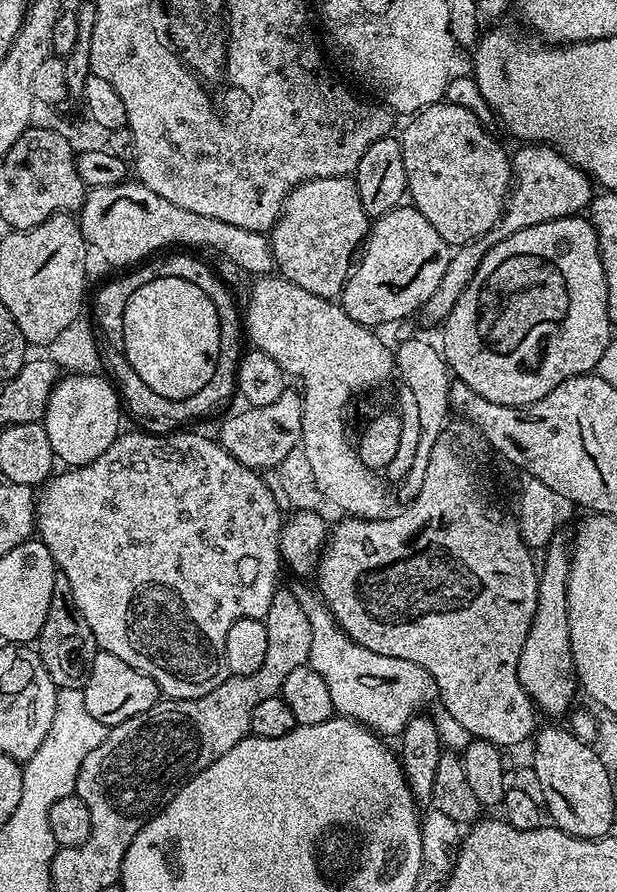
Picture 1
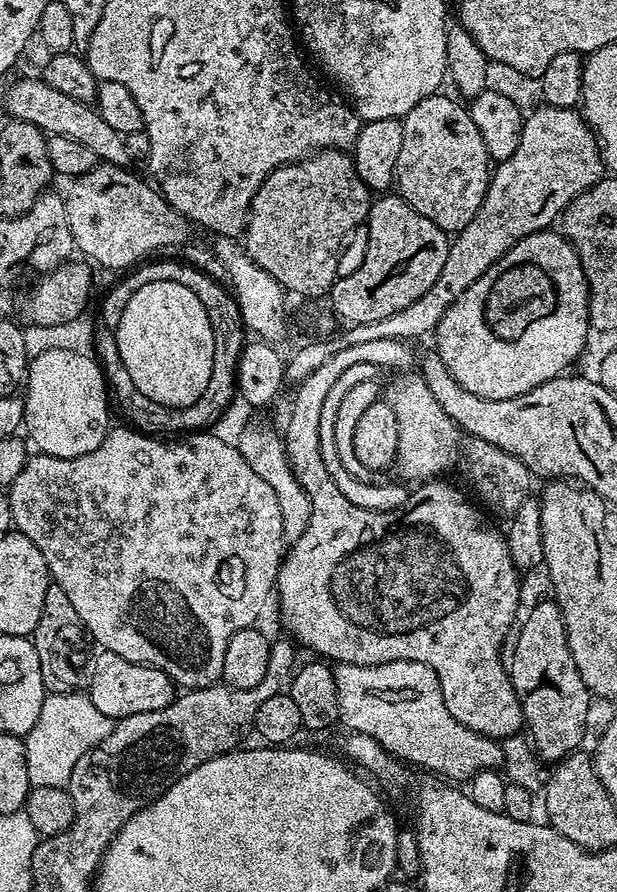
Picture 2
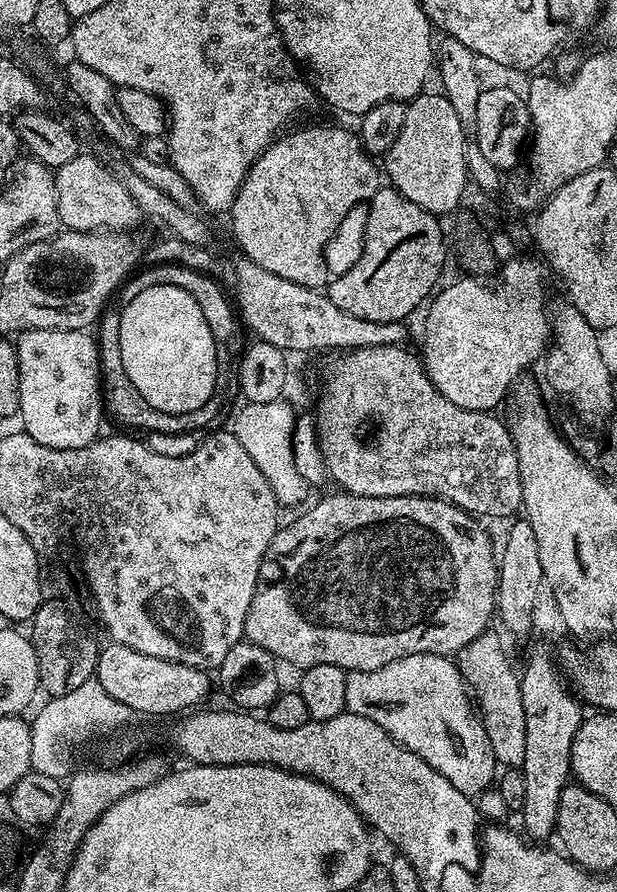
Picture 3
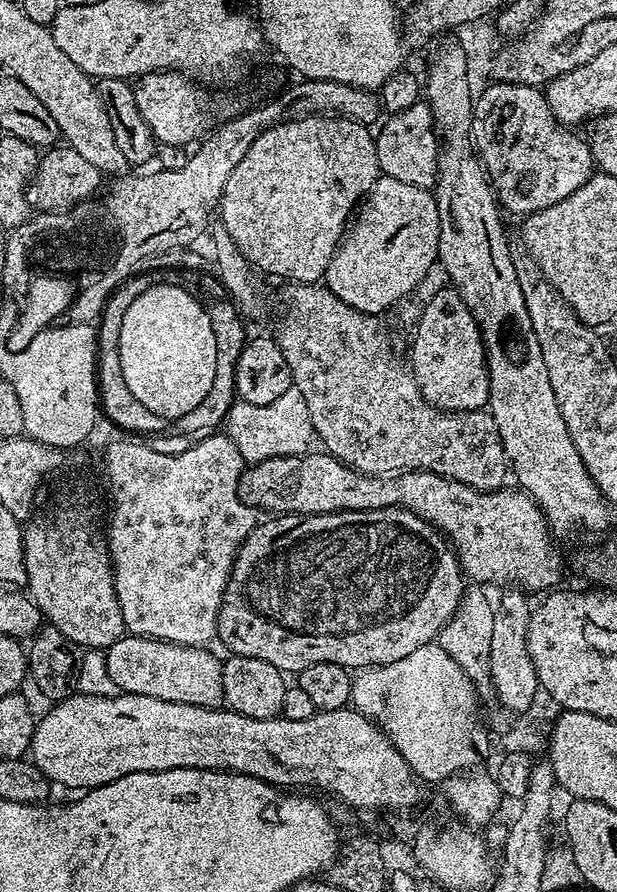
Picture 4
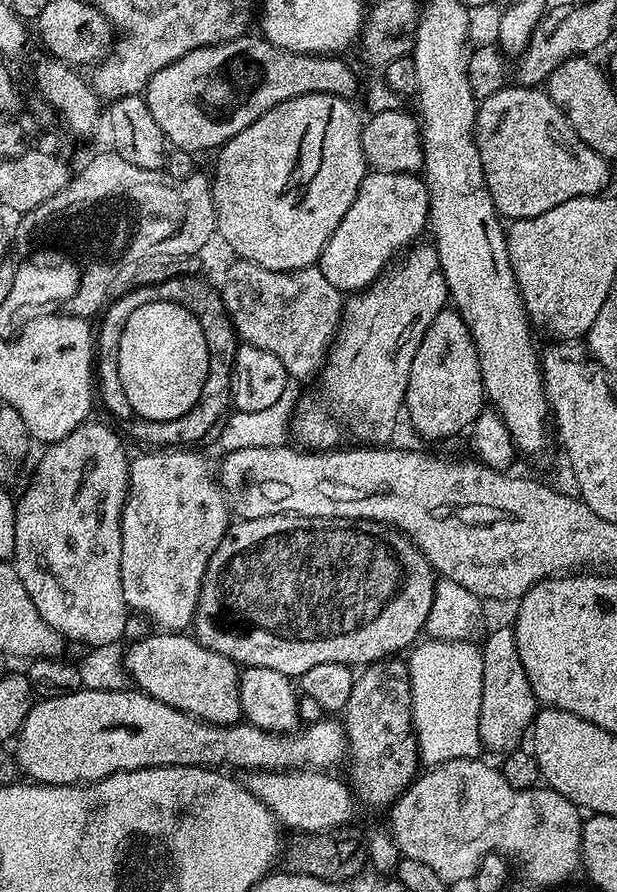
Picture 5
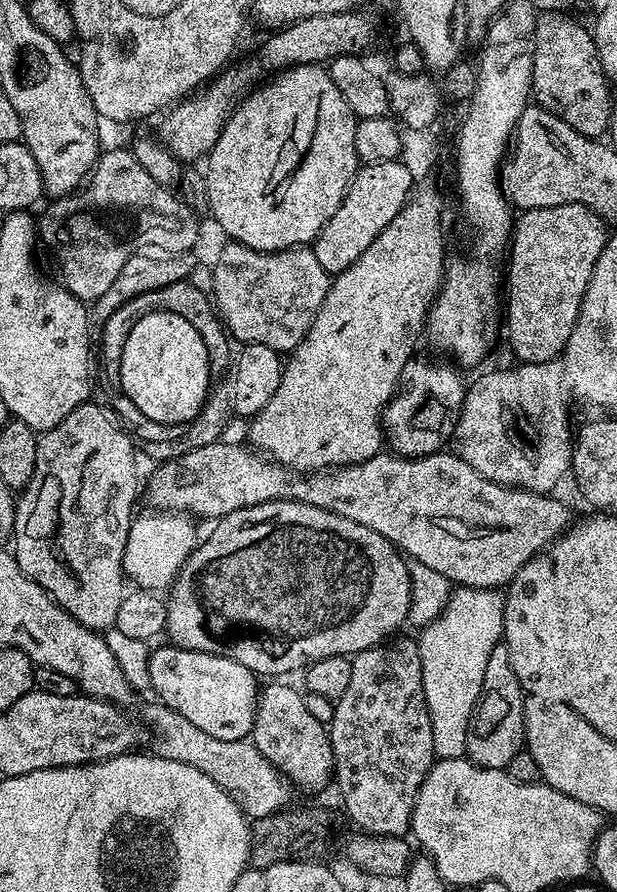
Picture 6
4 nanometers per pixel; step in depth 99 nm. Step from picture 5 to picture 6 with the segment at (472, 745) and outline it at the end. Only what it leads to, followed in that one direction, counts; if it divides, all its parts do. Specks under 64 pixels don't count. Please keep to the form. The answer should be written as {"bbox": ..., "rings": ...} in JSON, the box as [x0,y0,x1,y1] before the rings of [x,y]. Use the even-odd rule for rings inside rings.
{"bbox":[419,587,505,760],"rings":[[[457,587],[444,613],[419,633],[422,686],[432,719],[433,750],[441,760],[458,760],[468,751],[468,733],[484,688],[486,662],[504,638],[504,597],[505,593],[495,588]]]}

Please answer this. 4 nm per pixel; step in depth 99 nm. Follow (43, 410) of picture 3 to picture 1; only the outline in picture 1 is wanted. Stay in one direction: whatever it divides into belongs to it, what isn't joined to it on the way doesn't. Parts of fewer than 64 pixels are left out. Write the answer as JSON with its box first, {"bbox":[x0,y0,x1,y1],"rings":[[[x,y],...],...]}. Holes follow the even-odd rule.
{"bbox":[42,374,122,468],"rings":[[[64,374],[56,381],[42,421],[46,438],[50,438],[52,455],[61,465],[81,468],[94,462],[98,454],[106,454],[122,431],[122,401],[116,385],[103,375]]]}

